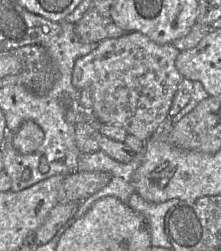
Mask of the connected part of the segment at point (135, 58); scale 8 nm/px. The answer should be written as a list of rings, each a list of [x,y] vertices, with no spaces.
[[[140,32],[98,42],[97,47],[76,59],[72,84],[78,90],[89,89],[93,97],[92,114],[102,123],[123,127],[146,141],[168,117],[178,86],[183,79],[176,68],[179,50],[172,44],[160,45]]]

